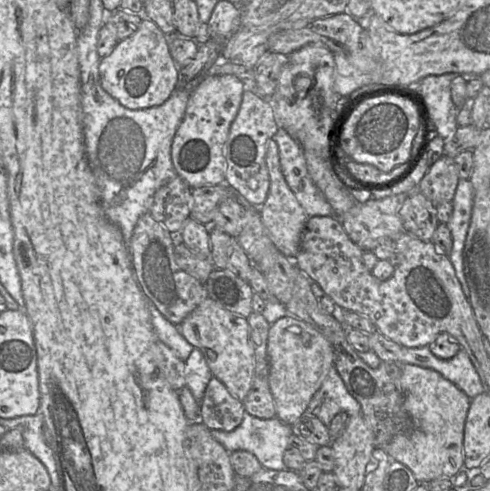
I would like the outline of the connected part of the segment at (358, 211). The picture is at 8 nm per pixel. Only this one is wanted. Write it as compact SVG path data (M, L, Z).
M408 193L357 202L338 216L350 239L363 251L373 249L385 238L398 240L405 232L400 209Z

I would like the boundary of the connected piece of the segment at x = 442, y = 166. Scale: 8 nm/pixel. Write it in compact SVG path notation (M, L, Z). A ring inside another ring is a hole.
M443 154L422 178L418 190L434 204L452 202L459 179L454 158Z

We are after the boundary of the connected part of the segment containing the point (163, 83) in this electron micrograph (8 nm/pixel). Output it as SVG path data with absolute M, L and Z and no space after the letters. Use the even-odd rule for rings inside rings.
M143 19L138 30L120 40L112 53L101 58L100 82L103 89L128 109L163 104L176 90L179 67L169 51L169 38L151 19Z

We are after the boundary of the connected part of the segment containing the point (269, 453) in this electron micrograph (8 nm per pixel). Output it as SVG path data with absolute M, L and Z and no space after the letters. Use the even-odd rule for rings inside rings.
M246 412L241 424L234 430L223 431L212 429L211 434L230 453L236 450L251 452L256 456L264 469L287 469L283 457L286 449L290 446L290 438L293 432L292 427L282 422L278 417L261 419Z

